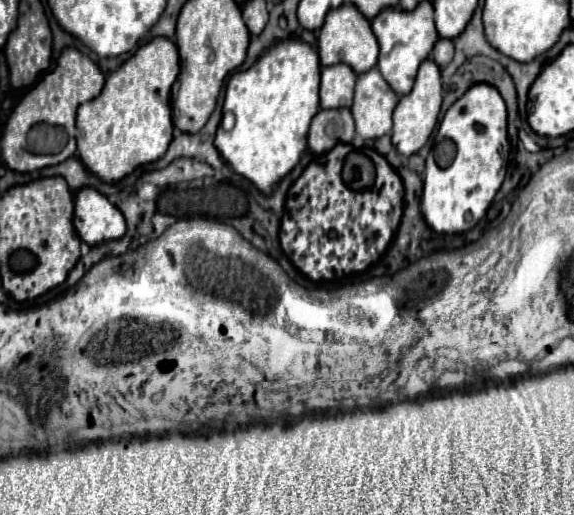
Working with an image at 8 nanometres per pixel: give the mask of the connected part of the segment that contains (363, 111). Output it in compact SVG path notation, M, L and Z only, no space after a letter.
M377 67L359 73L355 85L355 101L351 107L355 131L363 139L377 139L391 131L393 109L399 95L389 87Z

